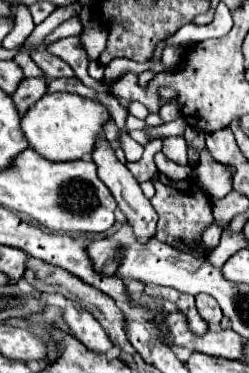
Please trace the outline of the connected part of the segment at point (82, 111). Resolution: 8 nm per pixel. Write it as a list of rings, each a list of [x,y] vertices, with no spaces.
[[[55,92],[45,94],[37,100],[27,114],[21,118],[21,130],[29,146],[49,160],[79,160],[91,154],[95,138],[101,134],[103,122],[109,118],[109,112],[99,102],[87,100],[79,94]]]

